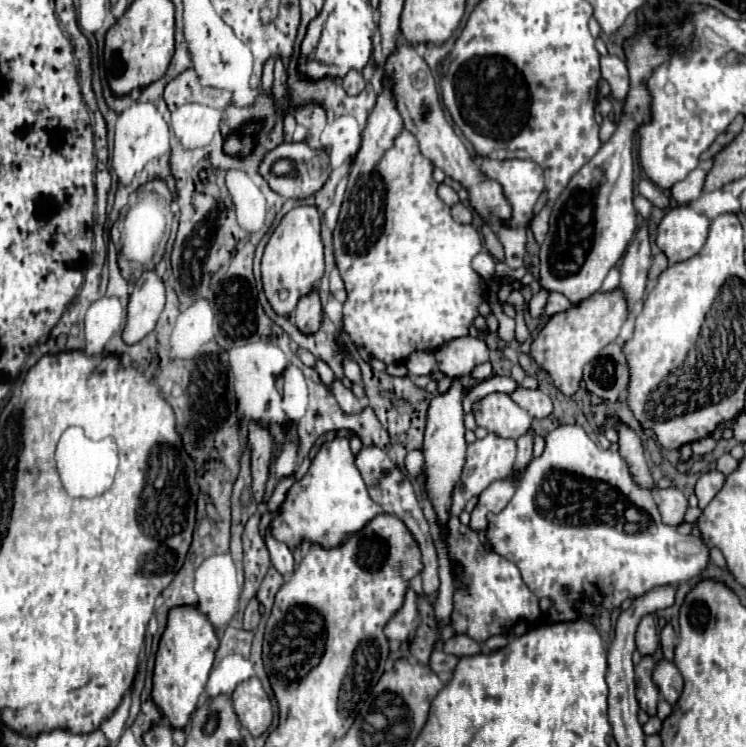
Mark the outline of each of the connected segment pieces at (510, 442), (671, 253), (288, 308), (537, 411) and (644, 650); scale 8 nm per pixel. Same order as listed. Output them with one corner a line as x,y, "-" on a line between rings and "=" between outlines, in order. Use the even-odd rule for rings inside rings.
488,434
484,440
476,440
468,444
466,468
464,468
464,498
454,498
456,504
450,508
450,512
458,516
466,500
470,500
472,496
478,496
490,482
510,476
514,468
514,460
516,460
516,440
514,438
500,438
498,434
=
690,206
672,208
658,226
656,244
668,256
670,264
688,260
702,250
710,222
706,214
698,214
=
298,206
290,210
276,226
262,258
262,282
266,298
278,316
290,316
300,298
320,286
324,276
324,246
320,238
320,212
314,206
-
280,290
286,290
286,300
280,300
=
518,386
510,398
522,406
532,418
546,418
552,412
552,400
542,390
530,390
524,386
=
644,616
640,620
638,632
636,632
636,648
642,656
652,656
658,648
658,632
656,632
656,624
652,616

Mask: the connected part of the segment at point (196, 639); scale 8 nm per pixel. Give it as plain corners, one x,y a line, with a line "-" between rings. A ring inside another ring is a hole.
174,606
168,612
168,624
160,638
156,662
154,662
154,688
152,698
164,718
174,724
174,728
184,728
198,706
198,698
206,688
208,674
216,656
220,642
216,630
206,614
198,606

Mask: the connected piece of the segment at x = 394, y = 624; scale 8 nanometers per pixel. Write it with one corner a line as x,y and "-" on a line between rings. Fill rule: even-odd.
412,588
406,590
404,604
402,608
388,620
384,626
384,634
390,640
398,642
410,642
414,630
416,630
416,620
418,620
418,606
416,606
416,592

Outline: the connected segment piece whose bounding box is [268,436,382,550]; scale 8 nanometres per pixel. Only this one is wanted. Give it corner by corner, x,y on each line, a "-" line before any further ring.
338,436
332,442
324,442
320,446
316,456
312,458
312,464
310,464
310,470
306,472
306,476
302,480
294,482
294,486
288,490
286,500
280,504
278,514
272,518
268,532
276,540
288,544
290,550
294,550
298,544
302,544
306,540
310,544
318,544
322,548
334,548
334,546
340,546
350,534
360,532
370,522
370,518
374,518
378,514
382,514
382,508
376,502
372,502
372,498
368,496
360,470
354,464
354,452
350,450
348,438

